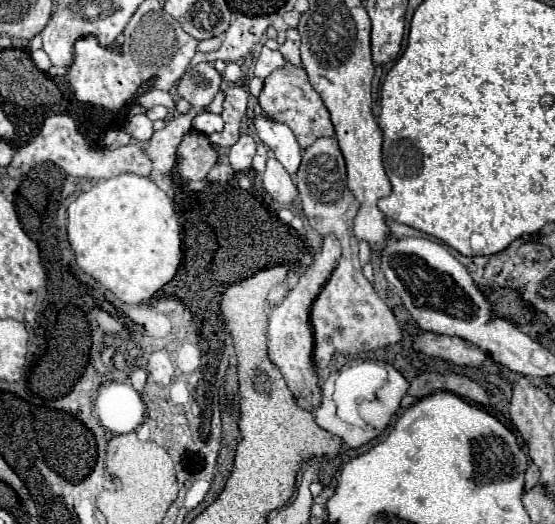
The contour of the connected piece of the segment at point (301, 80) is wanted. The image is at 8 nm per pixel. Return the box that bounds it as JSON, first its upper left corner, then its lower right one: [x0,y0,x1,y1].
[259,63,335,149]

